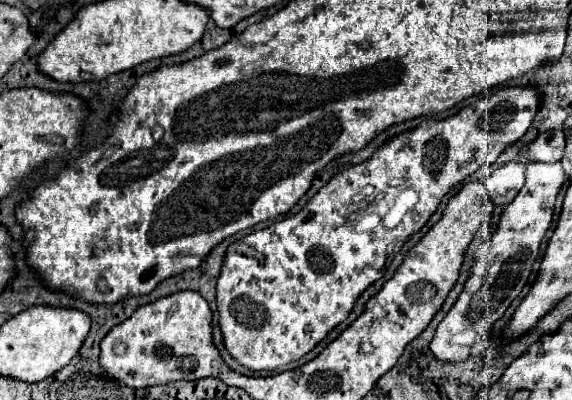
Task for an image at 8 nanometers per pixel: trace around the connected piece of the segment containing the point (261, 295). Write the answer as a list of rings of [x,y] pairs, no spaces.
[[[512,87],[482,99],[476,109],[466,107],[458,115],[440,121],[426,119],[414,131],[398,135],[382,145],[368,161],[338,173],[298,215],[272,223],[266,229],[252,231],[242,243],[236,241],[230,245],[216,291],[220,327],[230,355],[244,367],[262,371],[278,369],[312,351],[348,317],[356,299],[384,275],[388,249],[392,247],[394,257],[412,237],[412,231],[420,231],[428,223],[442,197],[454,185],[474,175],[480,167],[492,165],[506,147],[520,141],[534,121],[538,103],[538,91],[534,87]]]

